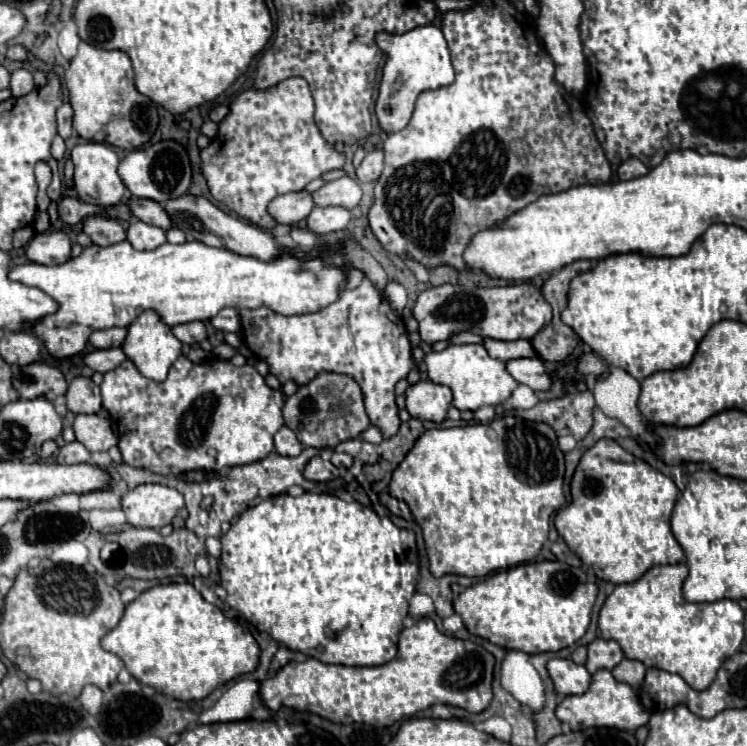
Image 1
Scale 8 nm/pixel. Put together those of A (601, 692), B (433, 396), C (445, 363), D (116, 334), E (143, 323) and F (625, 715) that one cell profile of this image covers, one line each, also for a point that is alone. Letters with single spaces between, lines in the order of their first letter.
A F
B
C
D
E

